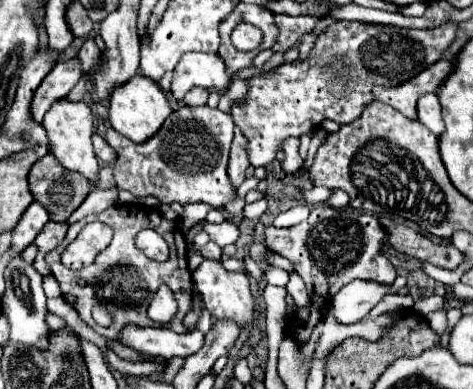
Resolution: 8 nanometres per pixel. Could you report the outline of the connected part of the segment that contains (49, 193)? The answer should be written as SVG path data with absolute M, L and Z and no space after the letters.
M52 153L32 165L28 181L34 199L48 207L48 211L66 209L72 213L90 193L88 181L80 173L62 169Z

